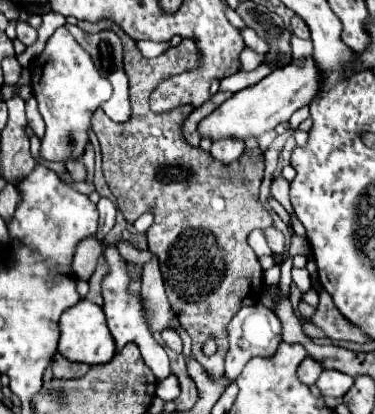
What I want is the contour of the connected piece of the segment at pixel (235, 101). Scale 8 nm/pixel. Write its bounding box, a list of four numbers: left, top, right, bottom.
[198,55,322,141]

